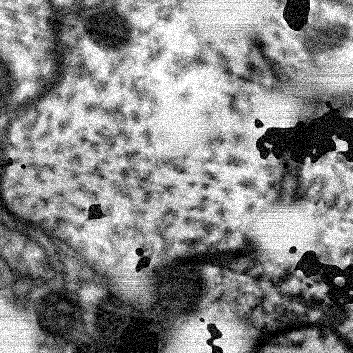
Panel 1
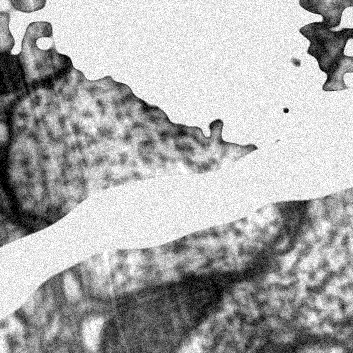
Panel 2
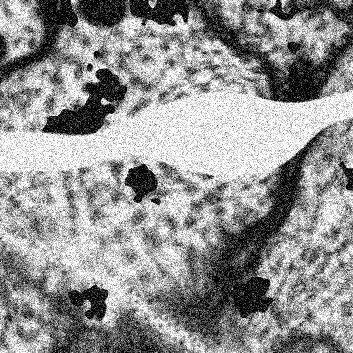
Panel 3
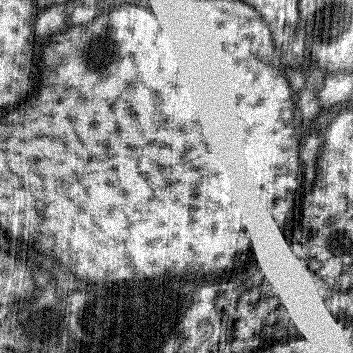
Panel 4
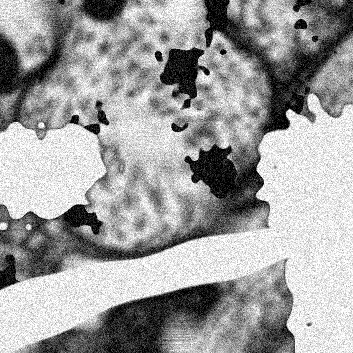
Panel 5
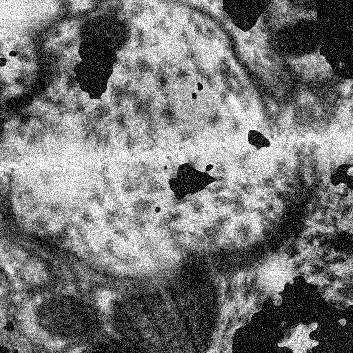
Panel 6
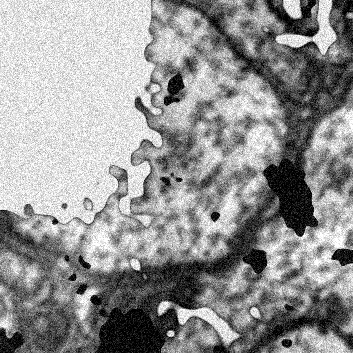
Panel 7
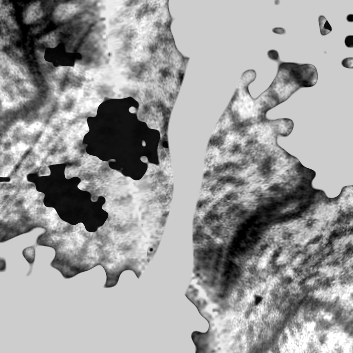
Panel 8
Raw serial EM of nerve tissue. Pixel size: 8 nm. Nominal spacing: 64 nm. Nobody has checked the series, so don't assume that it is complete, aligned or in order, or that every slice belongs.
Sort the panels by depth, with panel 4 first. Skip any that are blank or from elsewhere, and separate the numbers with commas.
4, 6, 1, 7, 2, 8, 5, 3

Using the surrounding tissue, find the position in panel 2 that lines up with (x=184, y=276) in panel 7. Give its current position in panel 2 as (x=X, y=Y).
(x=202, y=288)

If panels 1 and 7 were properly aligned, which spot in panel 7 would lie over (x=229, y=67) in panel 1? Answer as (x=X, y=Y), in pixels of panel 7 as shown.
(x=220, y=70)

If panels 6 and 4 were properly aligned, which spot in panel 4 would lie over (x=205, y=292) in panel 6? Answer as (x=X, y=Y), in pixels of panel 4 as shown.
(x=174, y=292)

